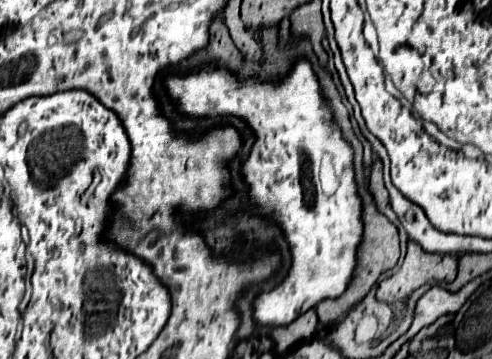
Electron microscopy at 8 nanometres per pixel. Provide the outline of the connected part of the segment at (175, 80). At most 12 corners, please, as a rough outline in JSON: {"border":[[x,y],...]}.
{"border":[[300,59],[278,85],[206,65],[178,109],[244,117],[250,199],[292,249],[254,301],[284,326],[340,297],[362,235],[352,149]]}

